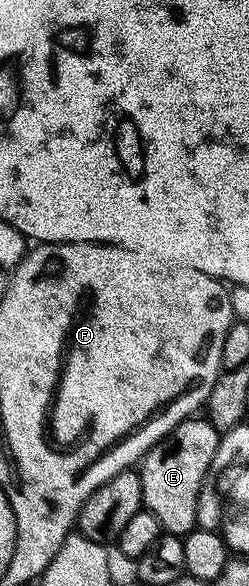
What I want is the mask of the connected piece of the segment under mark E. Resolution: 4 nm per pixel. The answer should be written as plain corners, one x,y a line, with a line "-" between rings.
208,420
184,422
145,455
138,473
146,510
160,521
165,534
187,536
197,529
199,493
219,450
221,435

